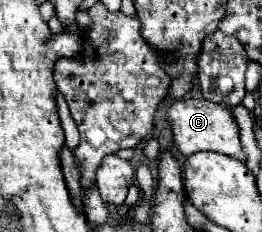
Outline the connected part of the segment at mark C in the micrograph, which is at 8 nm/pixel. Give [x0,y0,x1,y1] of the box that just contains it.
[167,98,245,162]

